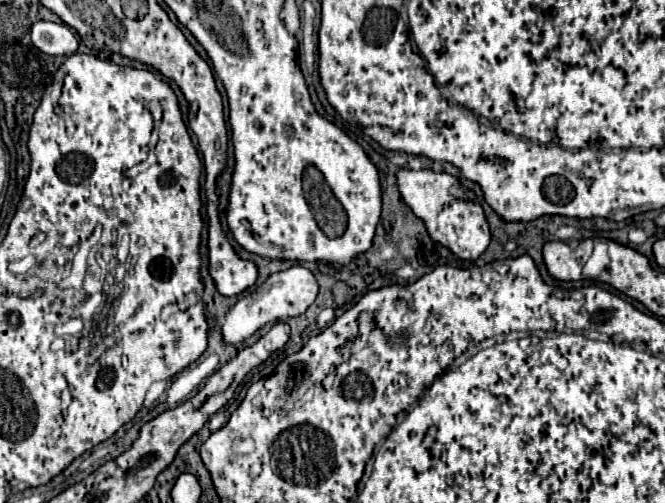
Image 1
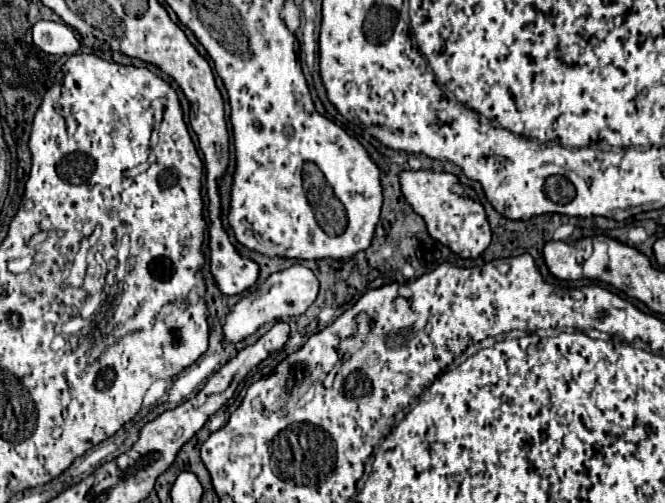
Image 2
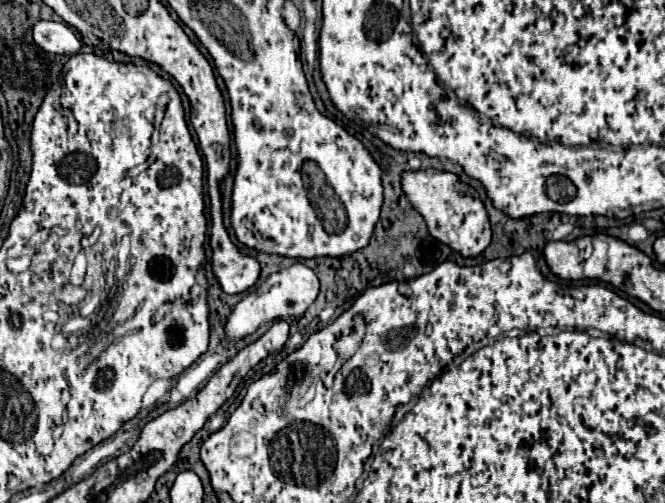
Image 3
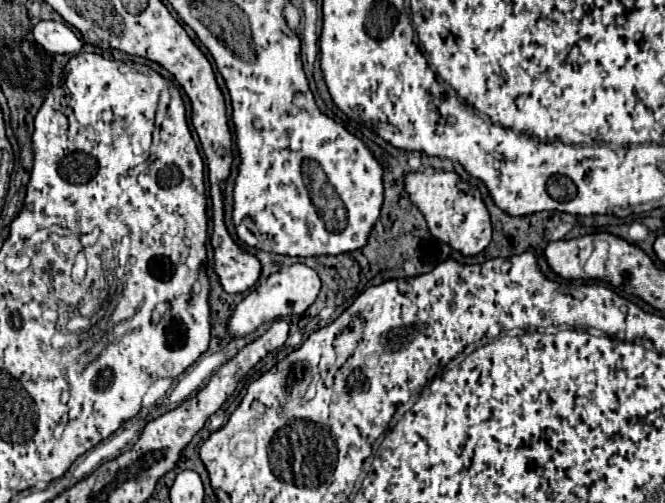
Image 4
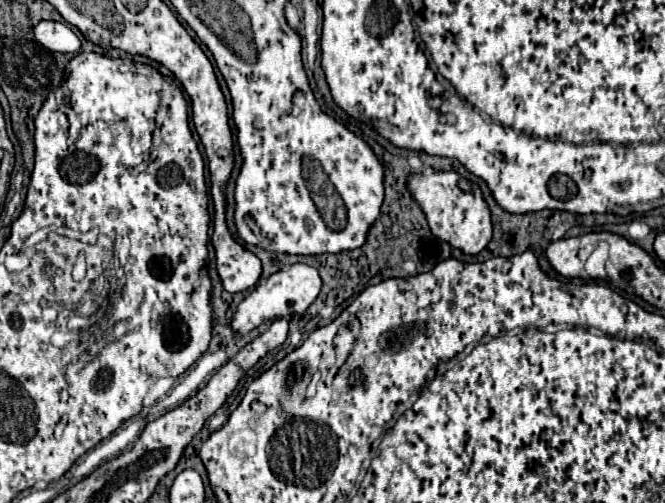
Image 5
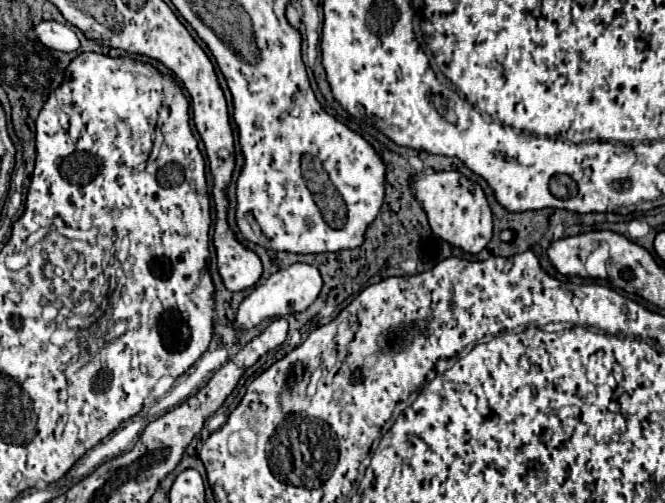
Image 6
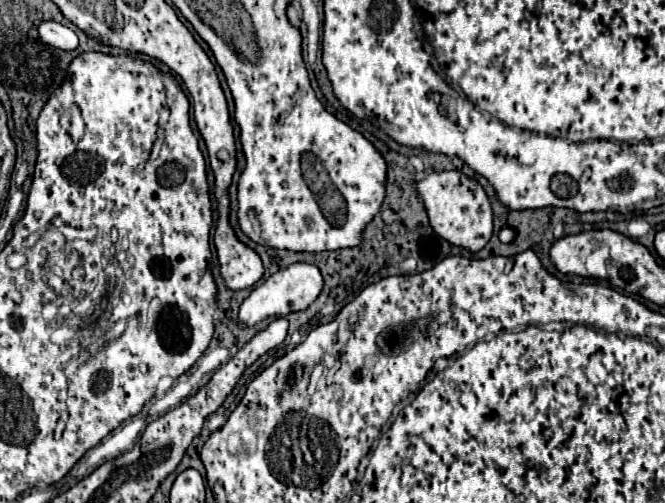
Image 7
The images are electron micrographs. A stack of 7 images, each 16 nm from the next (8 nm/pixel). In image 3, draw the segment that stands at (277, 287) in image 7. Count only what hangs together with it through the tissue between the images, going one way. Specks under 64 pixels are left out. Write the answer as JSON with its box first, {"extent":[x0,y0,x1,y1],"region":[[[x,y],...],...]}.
{"extent":[226,264,320,340],"region":[[[292,264],[290,268],[284,268],[276,274],[272,274],[264,284],[260,284],[256,290],[252,290],[248,296],[244,296],[226,322],[226,334],[230,340],[240,340],[248,334],[252,334],[260,324],[284,320],[290,316],[300,316],[306,312],[306,308],[316,300],[320,290],[320,280],[316,272],[304,264]]]}

